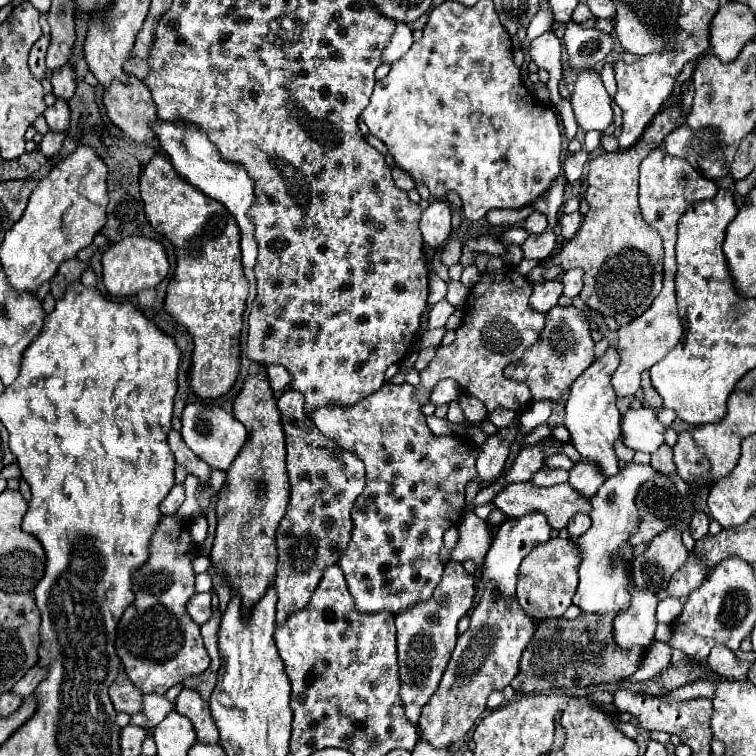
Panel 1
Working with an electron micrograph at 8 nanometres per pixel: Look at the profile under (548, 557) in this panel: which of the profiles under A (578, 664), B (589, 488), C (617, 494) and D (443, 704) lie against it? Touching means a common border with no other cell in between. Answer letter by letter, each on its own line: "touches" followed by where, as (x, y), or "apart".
A: touches (549, 617)
B: apart
C: touches (579, 553)
D: touches (524, 611)

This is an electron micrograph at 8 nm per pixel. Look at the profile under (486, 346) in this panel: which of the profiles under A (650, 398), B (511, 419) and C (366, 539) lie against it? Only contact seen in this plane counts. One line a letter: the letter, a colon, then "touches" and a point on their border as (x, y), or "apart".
A: apart
B: touches (505, 409)
C: touches (416, 397)

